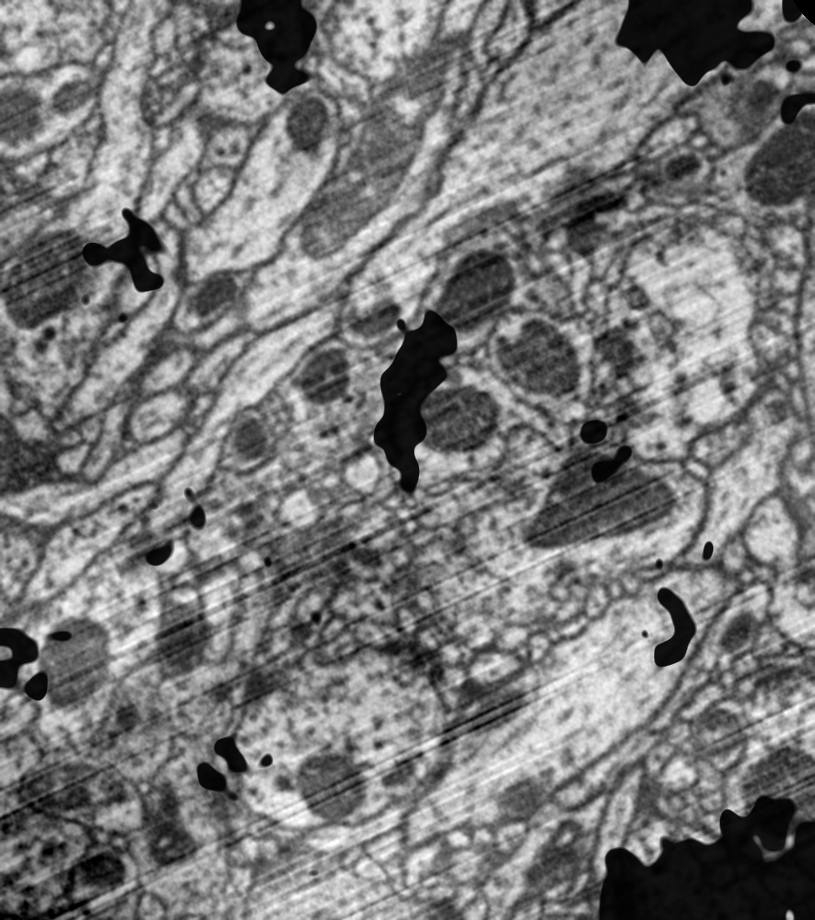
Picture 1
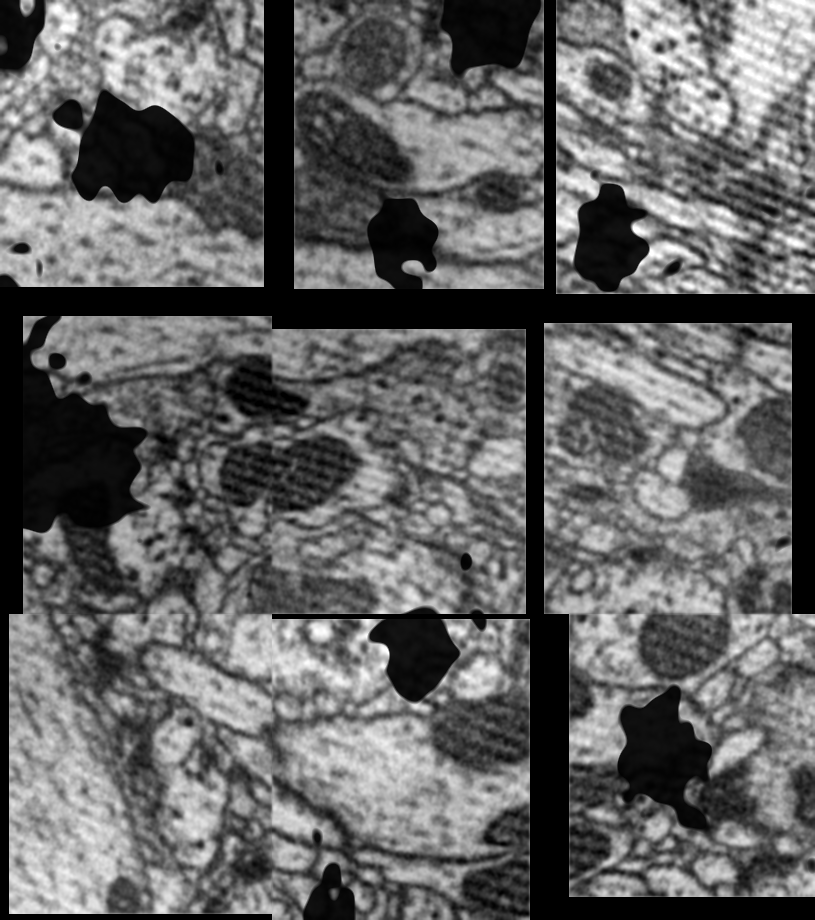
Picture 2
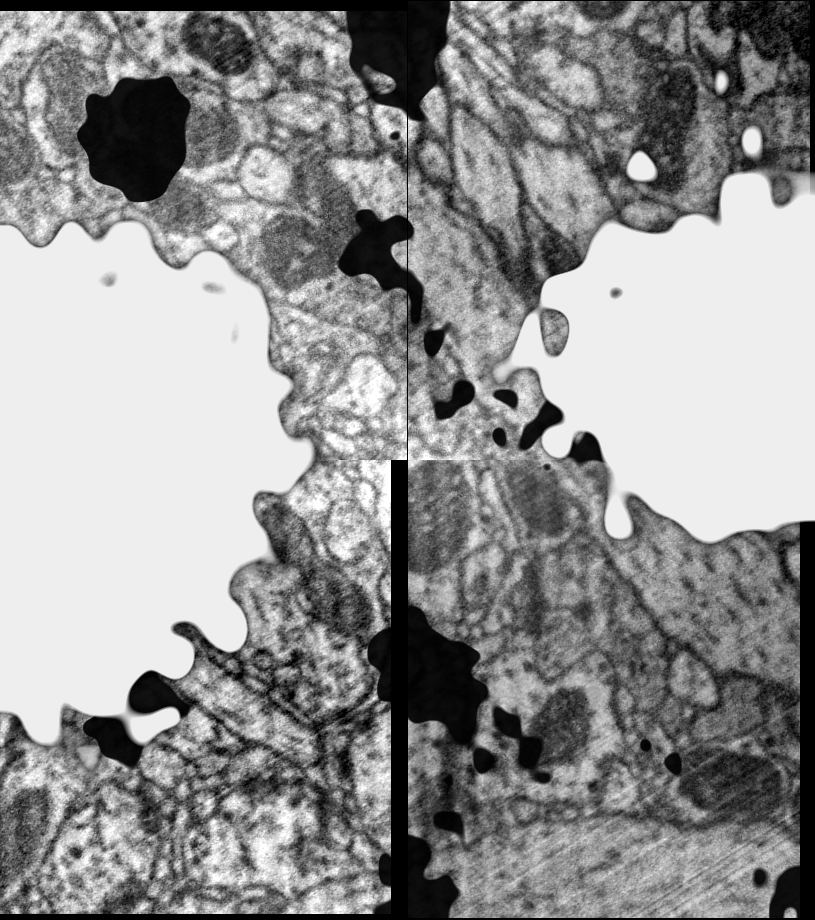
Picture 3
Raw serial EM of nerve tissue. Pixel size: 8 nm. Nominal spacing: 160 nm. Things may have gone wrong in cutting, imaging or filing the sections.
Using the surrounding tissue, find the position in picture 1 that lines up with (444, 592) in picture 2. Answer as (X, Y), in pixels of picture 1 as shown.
(434, 587)

